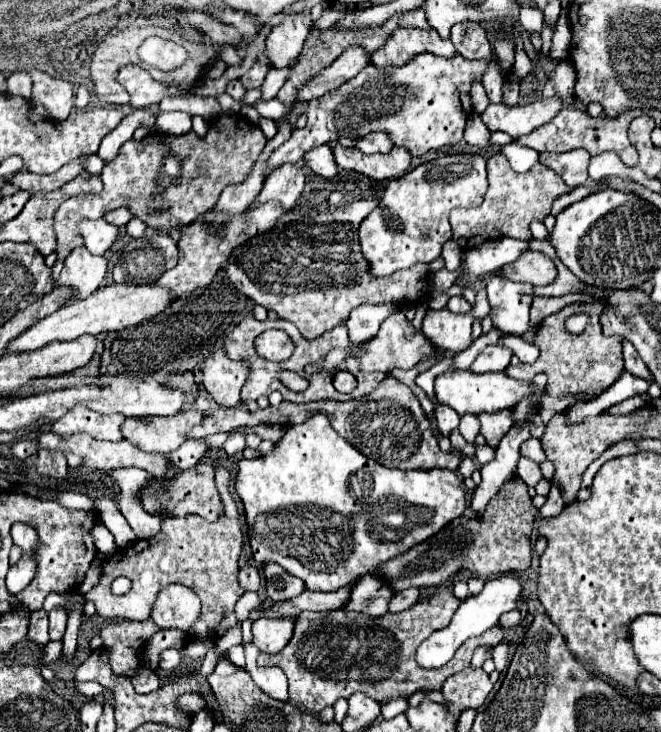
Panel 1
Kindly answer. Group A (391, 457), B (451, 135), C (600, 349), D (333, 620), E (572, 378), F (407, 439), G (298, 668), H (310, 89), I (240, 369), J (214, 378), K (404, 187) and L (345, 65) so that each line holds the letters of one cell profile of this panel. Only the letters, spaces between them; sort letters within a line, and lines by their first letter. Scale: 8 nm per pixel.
A F
B
C E
D G
H L
I J
K

